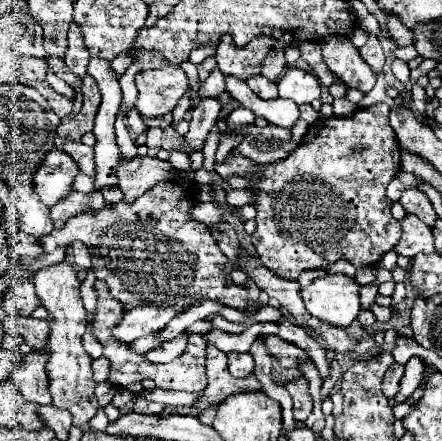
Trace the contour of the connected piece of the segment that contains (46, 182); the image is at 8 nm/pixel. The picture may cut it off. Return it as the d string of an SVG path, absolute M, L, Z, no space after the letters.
M50 150L46 160L34 172L34 188L40 200L50 208L72 192L72 182L78 174L76 162L62 150Z

